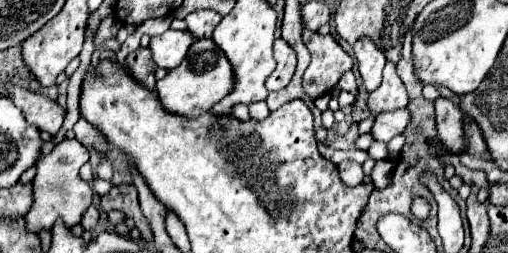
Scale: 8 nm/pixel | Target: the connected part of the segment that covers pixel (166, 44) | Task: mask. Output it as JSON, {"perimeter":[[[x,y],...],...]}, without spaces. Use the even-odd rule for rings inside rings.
{"perimeter":[[[168,29],[166,33],[152,37],[148,49],[152,53],[152,61],[156,63],[156,67],[172,69],[180,65],[180,61],[186,57],[186,51],[190,49],[192,41],[194,41],[192,33]]]}

